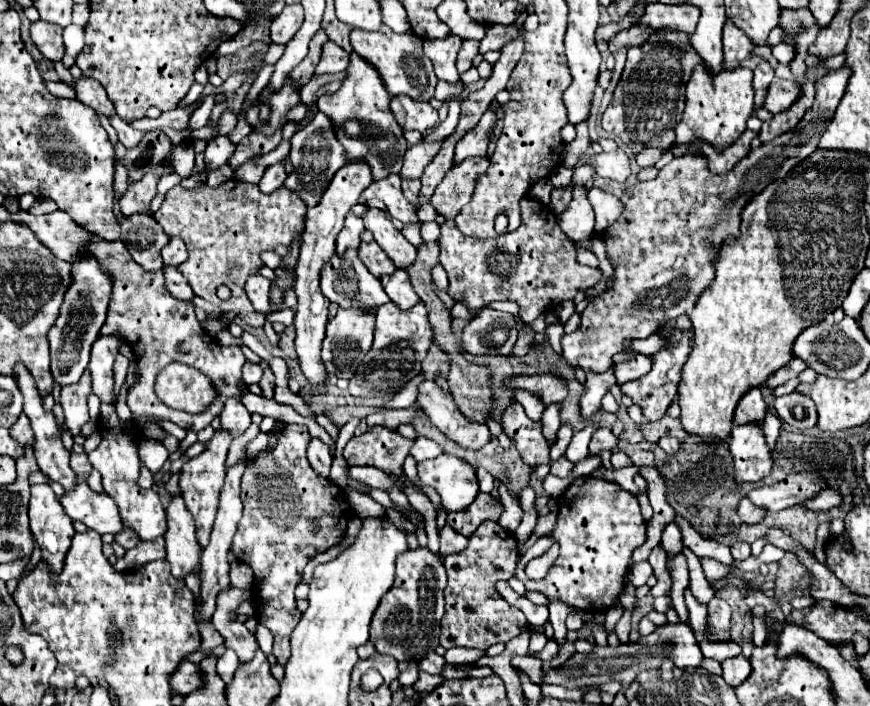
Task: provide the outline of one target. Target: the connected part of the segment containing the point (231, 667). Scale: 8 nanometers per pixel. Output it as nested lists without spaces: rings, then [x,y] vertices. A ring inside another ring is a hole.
[[[227,649],[219,661],[217,661],[217,675],[225,681],[225,683],[231,683],[231,677],[235,673],[235,669],[239,667],[239,661],[235,657],[235,651],[233,649]]]

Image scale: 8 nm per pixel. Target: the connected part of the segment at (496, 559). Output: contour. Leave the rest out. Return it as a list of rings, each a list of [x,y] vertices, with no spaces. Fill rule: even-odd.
[[[485,521],[479,525],[479,529],[469,537],[469,547],[459,553],[459,555],[447,555],[445,557],[445,569],[447,569],[447,589],[445,589],[445,615],[441,619],[441,635],[439,641],[445,649],[451,647],[473,647],[473,649],[487,649],[495,643],[507,643],[515,635],[523,631],[527,625],[525,615],[511,607],[503,597],[499,597],[495,583],[501,579],[511,579],[515,575],[515,565],[517,565],[517,541],[515,537],[505,531],[499,523]]]

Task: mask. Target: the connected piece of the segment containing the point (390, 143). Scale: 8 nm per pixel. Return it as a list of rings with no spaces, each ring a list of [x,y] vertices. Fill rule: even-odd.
[[[351,53],[351,63],[347,69],[347,79],[343,81],[341,89],[333,93],[331,97],[321,97],[317,107],[321,113],[325,113],[337,131],[343,131],[347,121],[359,121],[363,123],[371,133],[365,135],[361,131],[361,137],[351,137],[349,133],[335,133],[339,137],[339,143],[343,145],[347,153],[347,161],[367,161],[373,173],[373,181],[379,181],[391,173],[395,173],[395,163],[403,161],[403,153],[407,151],[407,141],[403,137],[403,131],[399,131],[399,125],[389,109],[393,95],[385,91],[385,85],[377,73],[375,67],[371,67],[365,59],[361,59],[357,53]]]

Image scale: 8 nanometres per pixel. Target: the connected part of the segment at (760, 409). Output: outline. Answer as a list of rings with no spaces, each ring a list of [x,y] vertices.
[[[751,389],[743,395],[743,399],[739,401],[739,407],[735,411],[735,425],[747,425],[747,423],[757,423],[763,425],[767,415],[767,405],[761,397],[759,389]]]

